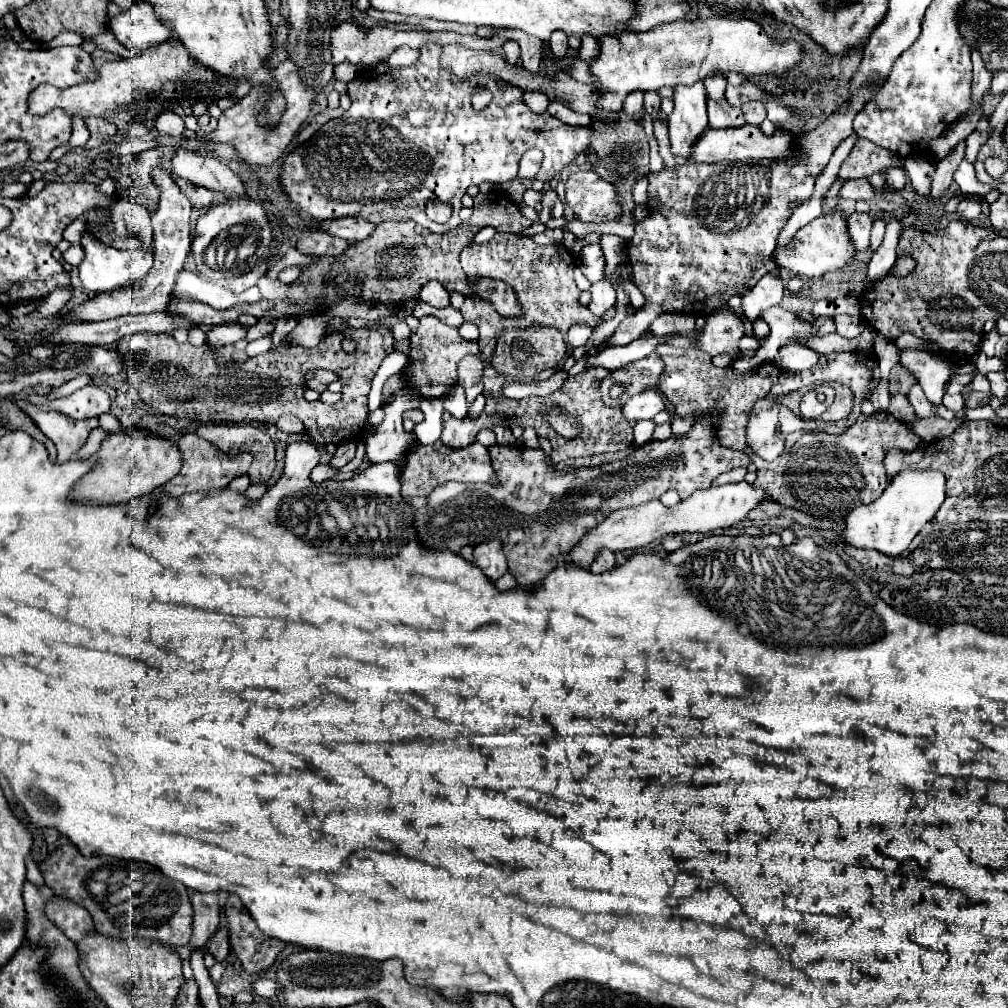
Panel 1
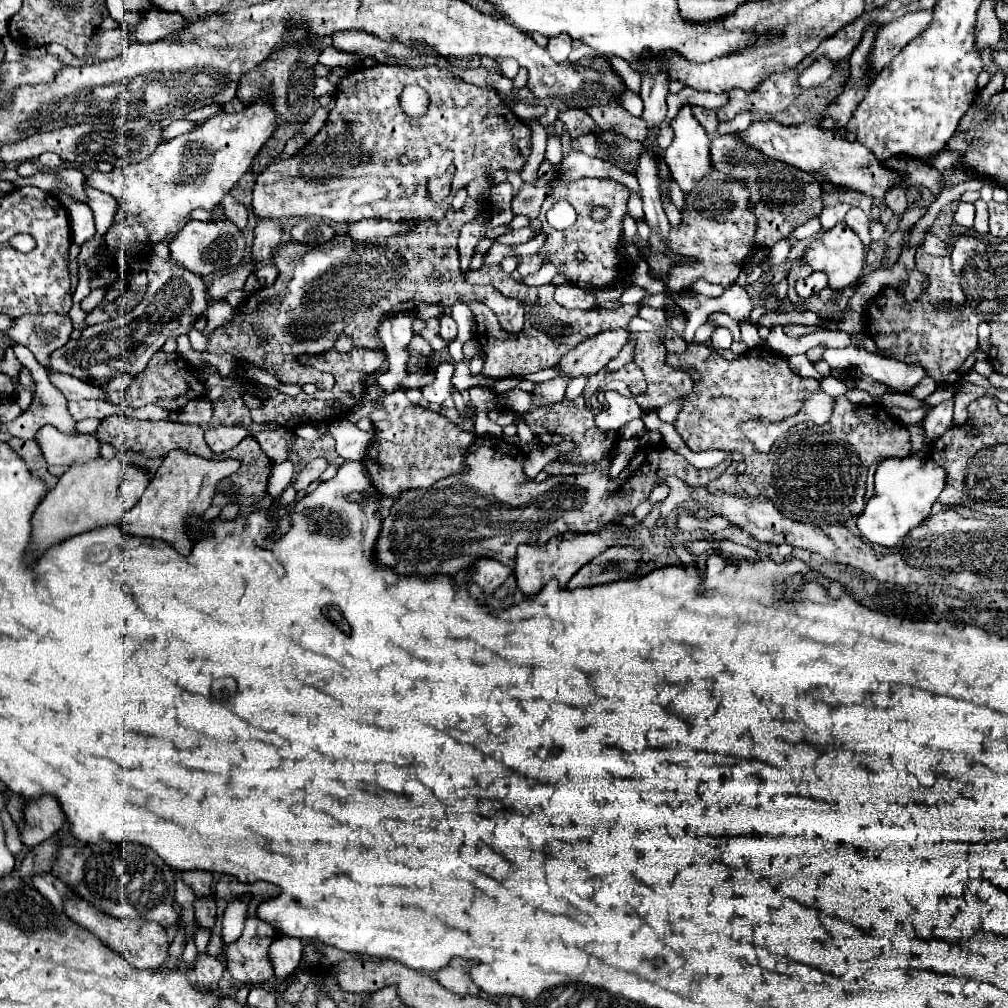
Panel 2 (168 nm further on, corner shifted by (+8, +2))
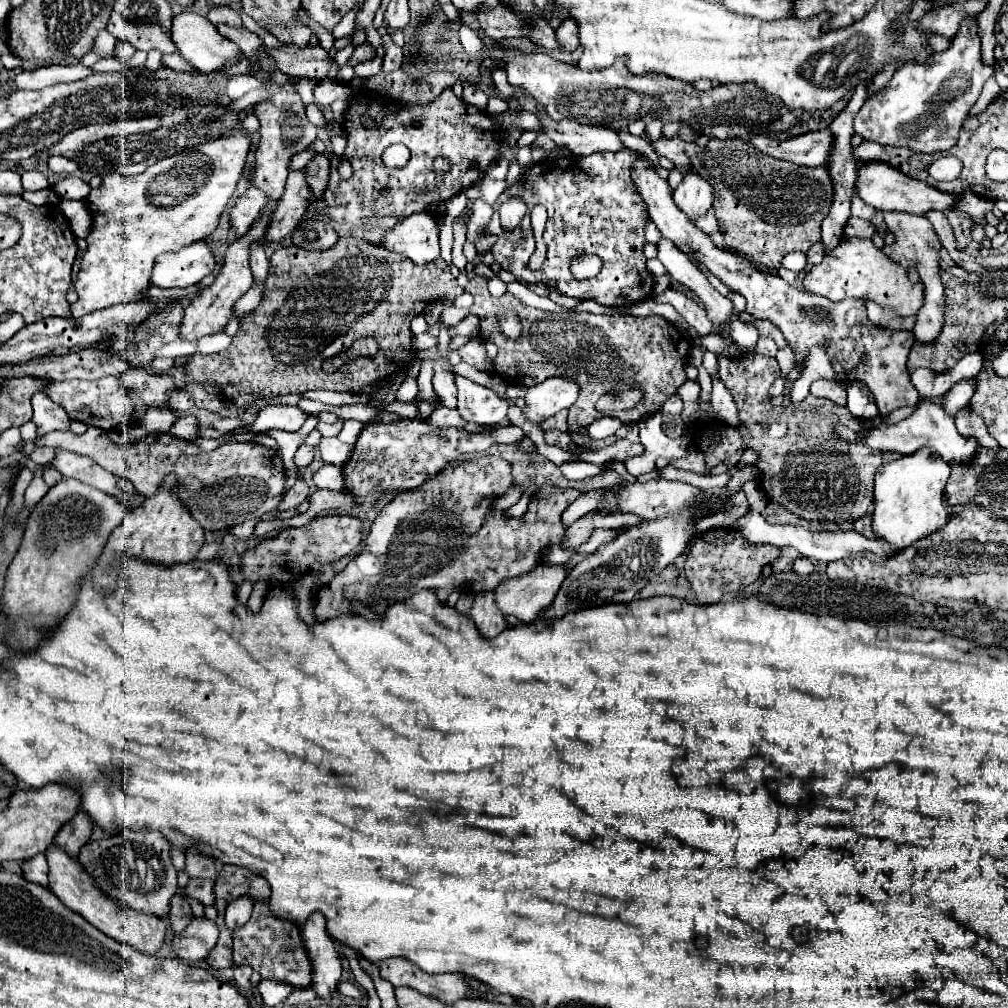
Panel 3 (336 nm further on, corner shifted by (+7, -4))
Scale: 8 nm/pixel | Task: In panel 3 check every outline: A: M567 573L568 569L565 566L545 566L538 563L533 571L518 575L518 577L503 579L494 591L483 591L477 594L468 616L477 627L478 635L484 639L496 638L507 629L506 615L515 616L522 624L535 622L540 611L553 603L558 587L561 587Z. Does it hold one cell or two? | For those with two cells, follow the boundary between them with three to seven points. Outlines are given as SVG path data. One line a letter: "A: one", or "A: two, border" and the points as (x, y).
A: two, border (494, 591), (494, 604), (505, 615)

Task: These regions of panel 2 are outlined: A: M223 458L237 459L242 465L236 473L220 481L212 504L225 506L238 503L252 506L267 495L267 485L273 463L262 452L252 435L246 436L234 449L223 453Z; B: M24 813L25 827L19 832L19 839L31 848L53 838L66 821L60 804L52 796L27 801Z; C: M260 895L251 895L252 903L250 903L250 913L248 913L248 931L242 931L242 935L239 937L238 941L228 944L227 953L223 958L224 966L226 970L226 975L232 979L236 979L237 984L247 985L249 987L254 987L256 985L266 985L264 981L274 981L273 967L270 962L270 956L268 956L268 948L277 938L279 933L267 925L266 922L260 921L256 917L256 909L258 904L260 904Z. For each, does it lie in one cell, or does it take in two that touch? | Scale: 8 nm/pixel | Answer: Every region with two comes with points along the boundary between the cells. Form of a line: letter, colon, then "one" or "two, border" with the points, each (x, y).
A: one
B: one
C: one

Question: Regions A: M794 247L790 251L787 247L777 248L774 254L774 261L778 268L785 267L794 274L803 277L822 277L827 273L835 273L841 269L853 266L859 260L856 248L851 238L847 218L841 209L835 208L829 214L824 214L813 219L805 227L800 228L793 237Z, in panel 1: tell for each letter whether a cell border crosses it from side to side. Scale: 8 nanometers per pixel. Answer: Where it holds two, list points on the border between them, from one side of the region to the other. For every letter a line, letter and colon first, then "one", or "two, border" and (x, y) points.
A: one

